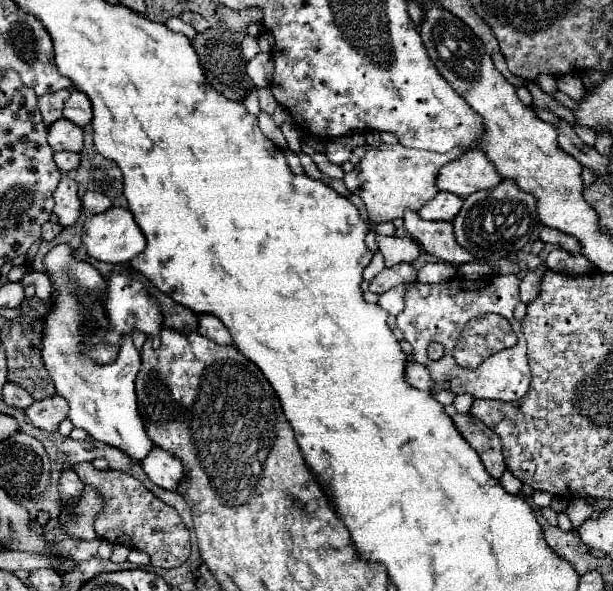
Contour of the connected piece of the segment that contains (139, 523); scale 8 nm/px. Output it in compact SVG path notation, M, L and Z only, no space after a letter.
M77 463L73 467L83 483L93 485L99 489L105 497L105 509L95 519L95 531L101 539L115 543L115 545L127 545L131 549L145 551L151 557L153 567L171 569L179 567L189 557L189 529L177 515L177 511L169 505L165 505L161 499L157 499L139 479L133 479L131 475L125 475L121 471L97 471L91 463Z

